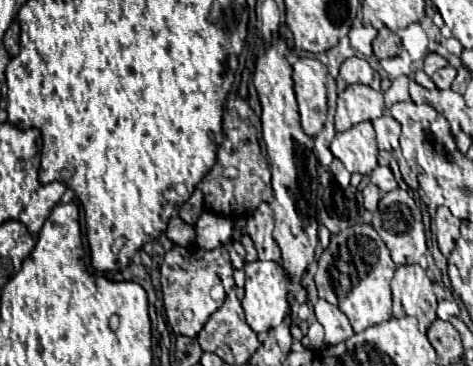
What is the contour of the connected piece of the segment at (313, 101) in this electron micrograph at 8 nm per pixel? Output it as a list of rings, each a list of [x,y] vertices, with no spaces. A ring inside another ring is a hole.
[[[298,58],[294,64],[294,92],[302,128],[308,136],[318,136],[326,122],[326,66],[316,58]]]

